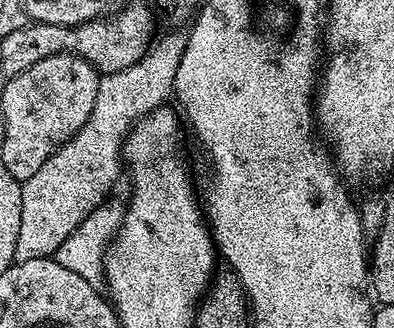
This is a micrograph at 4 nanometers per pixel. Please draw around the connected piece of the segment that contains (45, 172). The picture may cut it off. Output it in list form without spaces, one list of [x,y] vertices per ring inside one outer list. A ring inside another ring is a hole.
[[[182,31],[172,32],[155,41],[147,54],[134,66],[126,70],[109,72],[101,75],[98,86],[98,98],[94,98],[94,110],[90,110],[90,118],[73,136],[68,137],[52,157],[38,169],[28,180],[21,183],[22,190],[22,226],[18,230],[18,246],[16,260],[33,260],[34,258],[55,257],[58,246],[78,230],[80,223],[93,212],[99,204],[113,195],[112,187],[122,172],[122,153],[124,140],[128,132],[141,118],[161,107],[164,100],[173,95],[178,74],[178,62],[182,62],[182,54],[186,50],[187,35]]]

